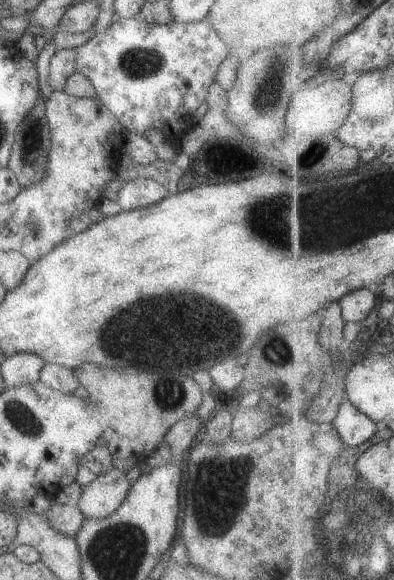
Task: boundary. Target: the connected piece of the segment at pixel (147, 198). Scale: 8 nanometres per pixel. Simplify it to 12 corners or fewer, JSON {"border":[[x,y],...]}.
{"border":[[150,178],[125,181],[117,192],[123,211],[151,206],[168,197]]}

